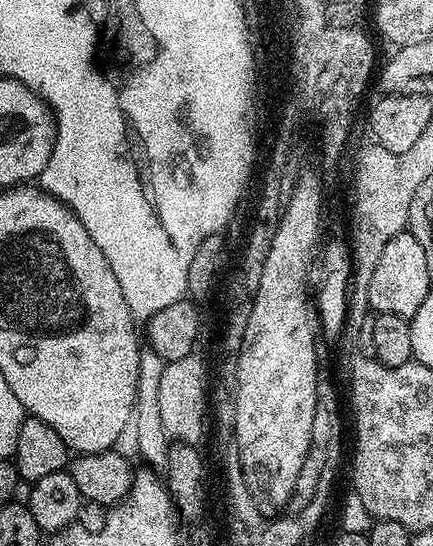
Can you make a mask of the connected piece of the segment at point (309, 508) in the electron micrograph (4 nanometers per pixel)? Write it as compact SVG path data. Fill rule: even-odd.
M332 375L319 378L319 397L316 399L308 452L304 456L303 467L296 479L296 490L293 491L287 508L281 515L271 518L275 524L305 524L315 530L327 510L343 454L343 420L334 384Z

